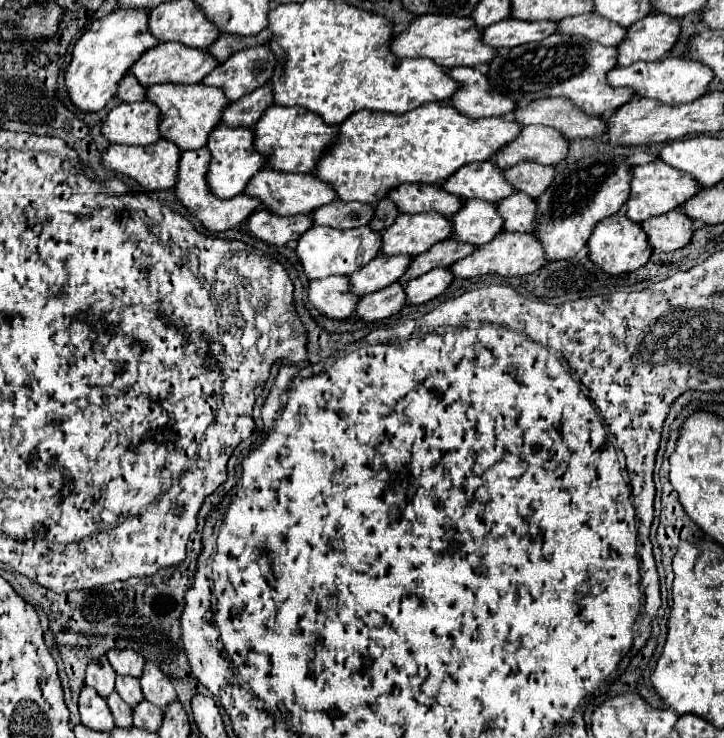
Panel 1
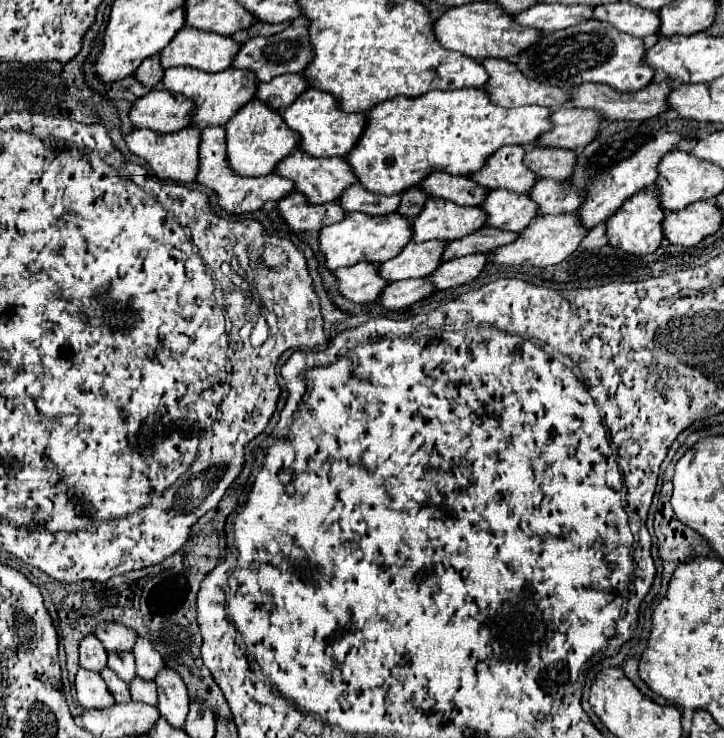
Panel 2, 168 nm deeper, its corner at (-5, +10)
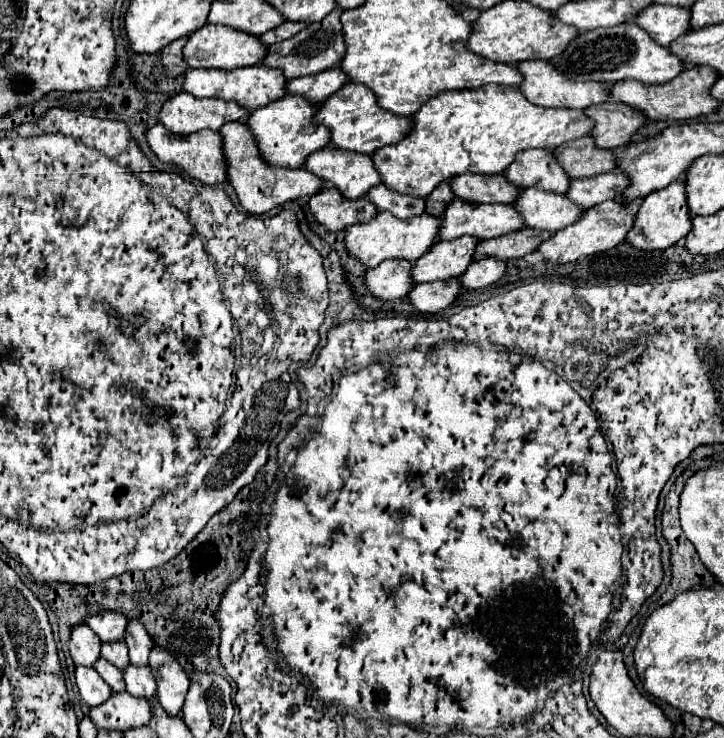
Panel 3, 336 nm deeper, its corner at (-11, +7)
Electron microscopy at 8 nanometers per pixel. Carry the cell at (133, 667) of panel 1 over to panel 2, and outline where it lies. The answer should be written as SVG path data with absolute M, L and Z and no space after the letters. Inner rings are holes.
M114 622L98 624L94 634L108 652L132 650L136 642L136 632L132 628L126 628L124 624L114 624Z

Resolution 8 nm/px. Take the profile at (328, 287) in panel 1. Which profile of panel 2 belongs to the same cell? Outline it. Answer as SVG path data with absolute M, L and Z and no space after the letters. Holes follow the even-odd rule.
M354 264L348 268L338 268L334 270L334 276L338 278L342 296L360 304L374 302L386 288L386 280L378 276L376 264Z

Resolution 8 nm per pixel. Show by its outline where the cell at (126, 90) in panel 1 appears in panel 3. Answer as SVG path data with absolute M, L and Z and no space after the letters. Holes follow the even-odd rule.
M186 37L176 39L176 41L172 41L168 47L164 47L162 53L160 53L164 71L166 71L166 75L170 75L170 77L178 77L178 75L186 73L186 69L188 69L188 65L184 63L184 57L182 57L182 47L184 47L184 43L186 43Z

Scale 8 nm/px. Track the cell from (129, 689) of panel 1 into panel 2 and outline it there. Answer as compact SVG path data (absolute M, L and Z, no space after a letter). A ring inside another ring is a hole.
M110 652L108 654L108 668L114 670L124 682L132 682L136 676L134 656L130 652Z

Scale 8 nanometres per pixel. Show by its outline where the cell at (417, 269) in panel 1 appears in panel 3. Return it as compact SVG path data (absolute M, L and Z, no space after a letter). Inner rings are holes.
M520 229L506 233L496 239L486 239L476 245L474 259L484 257L496 257L496 259L514 259L524 257L532 253L544 239L548 239L548 231L536 231L536 229Z

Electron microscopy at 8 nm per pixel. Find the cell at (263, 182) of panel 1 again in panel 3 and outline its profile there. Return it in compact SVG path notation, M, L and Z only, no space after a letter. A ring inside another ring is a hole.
M334 147L312 153L304 169L336 187L346 199L364 197L370 187L382 181L368 155L352 155L352 151L336 151Z

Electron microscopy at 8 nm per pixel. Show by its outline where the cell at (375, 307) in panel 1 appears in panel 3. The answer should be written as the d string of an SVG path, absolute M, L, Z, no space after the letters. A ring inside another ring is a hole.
M458 279L416 283L406 295L406 299L422 313L438 313L456 299L458 291L460 291Z

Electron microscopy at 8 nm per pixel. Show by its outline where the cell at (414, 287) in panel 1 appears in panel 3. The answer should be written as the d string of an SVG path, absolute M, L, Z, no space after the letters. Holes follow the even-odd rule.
M480 259L480 261L472 261L466 269L466 273L462 273L458 277L460 285L464 289L480 289L480 287L488 287L494 281L498 281L504 275L504 261L498 259Z

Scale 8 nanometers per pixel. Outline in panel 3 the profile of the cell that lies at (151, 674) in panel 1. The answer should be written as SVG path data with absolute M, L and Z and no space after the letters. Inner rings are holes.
M128 621L128 635L126 635L126 645L130 649L130 661L136 667L146 667L150 651L154 647L152 637L144 629L140 621Z

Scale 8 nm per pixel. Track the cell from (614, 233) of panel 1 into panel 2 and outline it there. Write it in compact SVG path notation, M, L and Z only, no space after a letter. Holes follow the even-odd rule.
M650 188L646 192L634 194L630 200L624 202L624 206L606 222L606 236L610 240L610 246L620 248L628 254L650 254L660 246L664 238L662 220L664 220L664 210L660 206L658 190Z

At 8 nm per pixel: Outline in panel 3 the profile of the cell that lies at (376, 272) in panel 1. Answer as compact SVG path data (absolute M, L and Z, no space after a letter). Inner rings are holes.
M460 237L452 241L434 243L420 259L412 263L410 277L414 283L452 279L466 271L472 261L472 251L478 239Z

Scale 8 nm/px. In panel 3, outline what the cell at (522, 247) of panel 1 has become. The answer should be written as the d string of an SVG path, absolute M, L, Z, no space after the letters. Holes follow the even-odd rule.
M604 201L600 205L594 205L594 207L586 209L576 223L556 231L548 241L544 241L538 247L538 251L544 255L546 261L552 261L552 263L574 263L578 257L600 253L600 251L608 251L608 249L616 247L618 243L622 243L624 237L626 237L626 231L630 231L630 227L632 227L632 221L634 219L626 213L624 205L620 205L616 201Z

